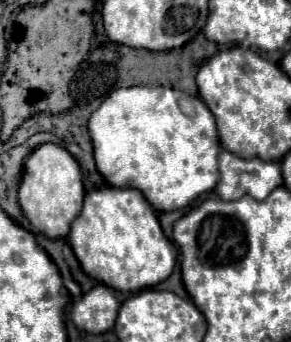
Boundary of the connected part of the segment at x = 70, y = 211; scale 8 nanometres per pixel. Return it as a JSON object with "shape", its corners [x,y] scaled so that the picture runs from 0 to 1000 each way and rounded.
{"shape":[[[134,424],[86,471],[79,523],[65,541],[65,594],[100,652],[168,699],[223,699],[251,640],[285,605],[285,512],[271,477],[203,424]]]}

